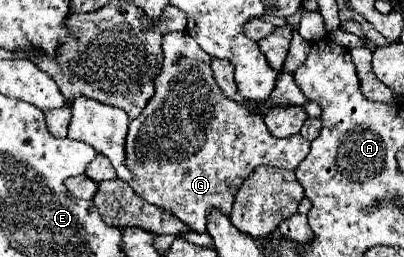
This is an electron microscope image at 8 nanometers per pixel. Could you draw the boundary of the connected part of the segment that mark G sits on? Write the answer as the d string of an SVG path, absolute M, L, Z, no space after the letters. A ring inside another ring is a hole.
M169 31L169 33L163 35L163 57L165 57L165 59L163 59L161 73L159 73L157 79L155 79L155 95L149 99L147 107L143 109L143 113L141 113L137 119L133 119L133 121L129 123L129 135L127 135L127 147L125 147L125 151L127 151L127 161L125 161L125 163L127 163L127 167L133 171L133 183L129 183L129 185L131 185L131 189L133 189L141 199L145 199L145 201L151 203L151 205L159 205L161 209L173 213L173 215L175 215L177 219L181 219L191 231L205 233L205 231L207 231L207 219L209 219L211 211L217 209L217 211L221 211L223 215L229 215L231 209L233 209L233 201L235 201L235 195L237 195L241 183L245 183L245 179L247 179L257 167L261 167L261 165L271 165L271 167L295 169L295 167L307 157L311 143L309 143L307 139L303 139L301 135L293 135L293 137L285 137L285 139L273 137L273 135L269 133L269 129L267 129L267 125L265 125L261 113L257 115L257 113L251 111L247 105L239 105L239 103L235 103L235 101L231 101L231 99L225 99L223 93L221 93L221 89L217 87L213 75L211 75L211 59L213 59L213 57L211 57L209 53L201 51L201 47L197 47L197 41L189 39L189 35L185 35L185 31Z

